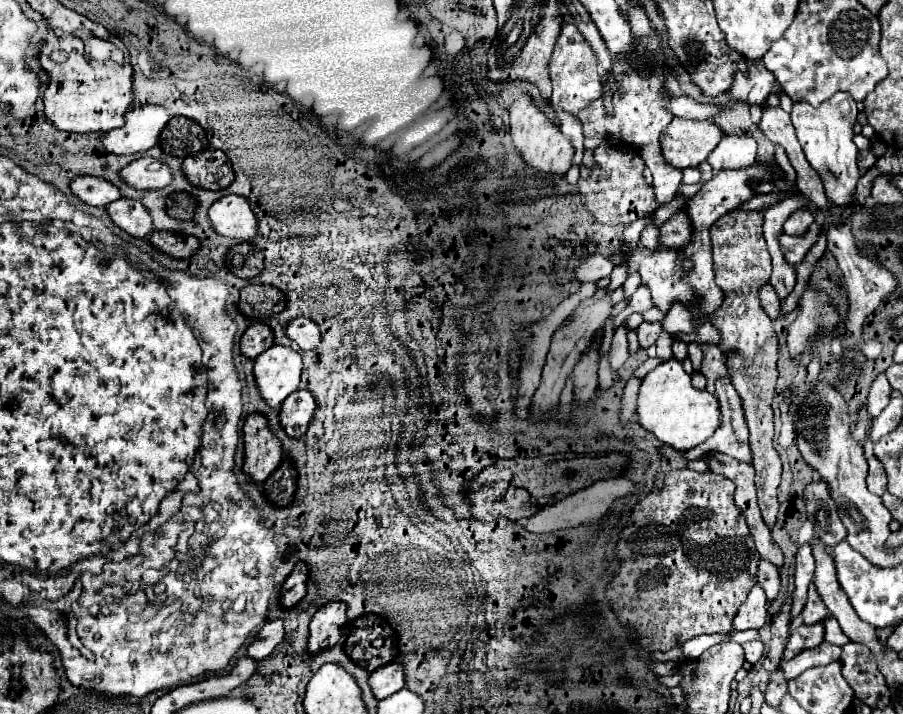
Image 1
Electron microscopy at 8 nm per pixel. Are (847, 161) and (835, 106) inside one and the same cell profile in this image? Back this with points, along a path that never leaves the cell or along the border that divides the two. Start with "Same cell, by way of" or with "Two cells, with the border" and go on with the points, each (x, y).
Same cell, by way of (842, 153)

